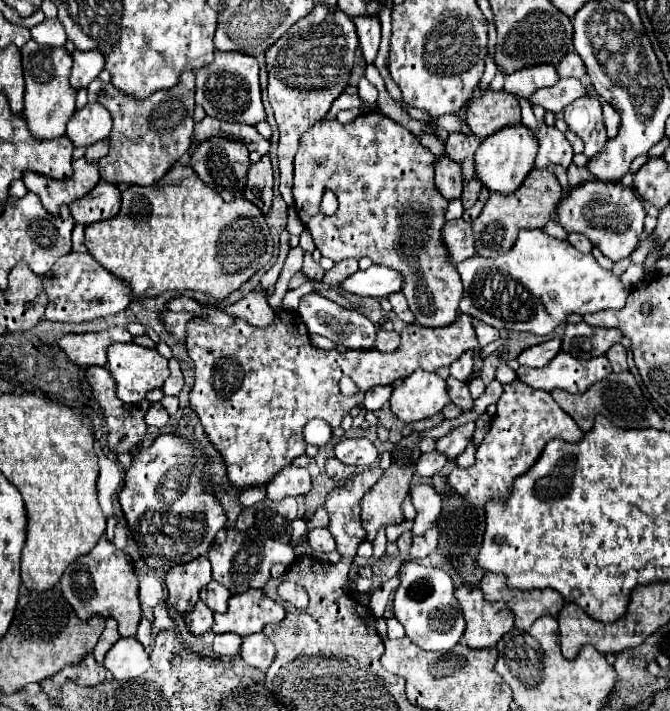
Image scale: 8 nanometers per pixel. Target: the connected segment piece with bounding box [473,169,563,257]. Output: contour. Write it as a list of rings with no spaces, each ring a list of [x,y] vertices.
[[[533,169],[515,193],[505,195],[505,193],[493,191],[489,195],[489,199],[485,201],[485,207],[479,213],[479,217],[473,221],[477,255],[495,257],[499,253],[505,253],[507,249],[511,249],[511,245],[515,243],[517,233],[521,229],[527,229],[527,227],[541,229],[551,219],[555,205],[561,201],[561,197],[563,197],[563,189],[561,189],[557,177],[549,169]]]

